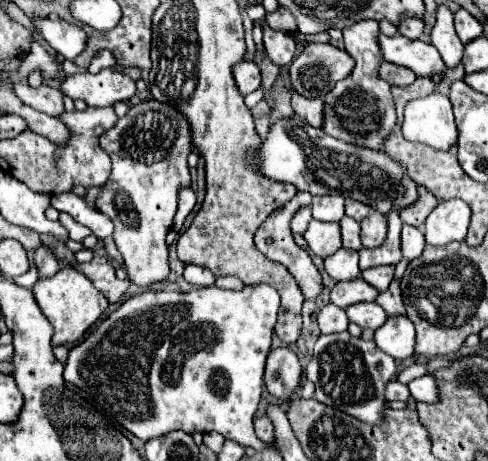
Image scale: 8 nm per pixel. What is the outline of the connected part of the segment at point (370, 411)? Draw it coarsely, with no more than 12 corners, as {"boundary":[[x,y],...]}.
{"boundary":[[349,332],[319,336],[315,398],[377,424],[395,360]]}

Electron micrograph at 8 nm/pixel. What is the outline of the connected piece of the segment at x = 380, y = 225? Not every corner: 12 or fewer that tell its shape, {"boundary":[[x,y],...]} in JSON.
{"boundary":[[381,212],[361,220],[363,248],[385,242],[387,222]]}

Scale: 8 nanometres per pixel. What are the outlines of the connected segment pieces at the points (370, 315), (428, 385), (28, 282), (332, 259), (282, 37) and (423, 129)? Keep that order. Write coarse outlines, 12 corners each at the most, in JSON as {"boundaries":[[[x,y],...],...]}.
{"boundaries":[[[375,302],[347,308],[351,322],[377,330],[387,320]],[[429,374],[407,384],[411,396],[435,402],[439,396],[435,378]],[[37,268],[13,278],[13,282],[23,288],[33,288],[37,282]],[[337,250],[325,258],[325,272],[335,280],[359,276],[359,252]],[[271,30],[263,32],[265,52],[277,66],[293,60],[297,50],[291,36]],[[435,90],[405,108],[407,140],[447,150],[457,128],[449,98]]]}

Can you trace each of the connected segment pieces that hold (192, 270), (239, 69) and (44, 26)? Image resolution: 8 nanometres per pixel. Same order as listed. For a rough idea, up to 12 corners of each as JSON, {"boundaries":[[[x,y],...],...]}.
{"boundaries":[[[185,266],[183,278],[193,286],[211,286],[215,276],[205,266]],[[241,60],[233,78],[243,96],[257,90],[261,70],[255,62]],[[31,18],[37,34],[67,60],[87,42],[85,32],[63,20]]]}

